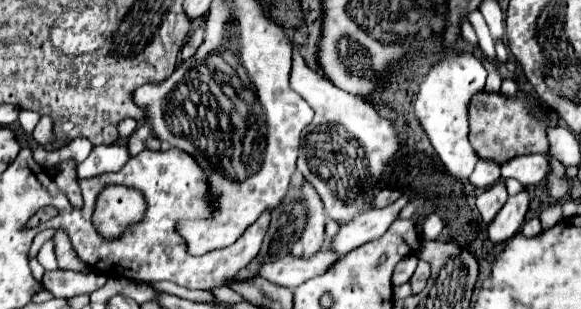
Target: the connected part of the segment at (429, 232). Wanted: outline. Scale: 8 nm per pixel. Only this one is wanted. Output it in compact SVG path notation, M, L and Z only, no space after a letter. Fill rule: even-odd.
M432 213L429 217L427 217L425 223L423 223L423 239L437 239L444 227L445 221L443 221L438 214Z

